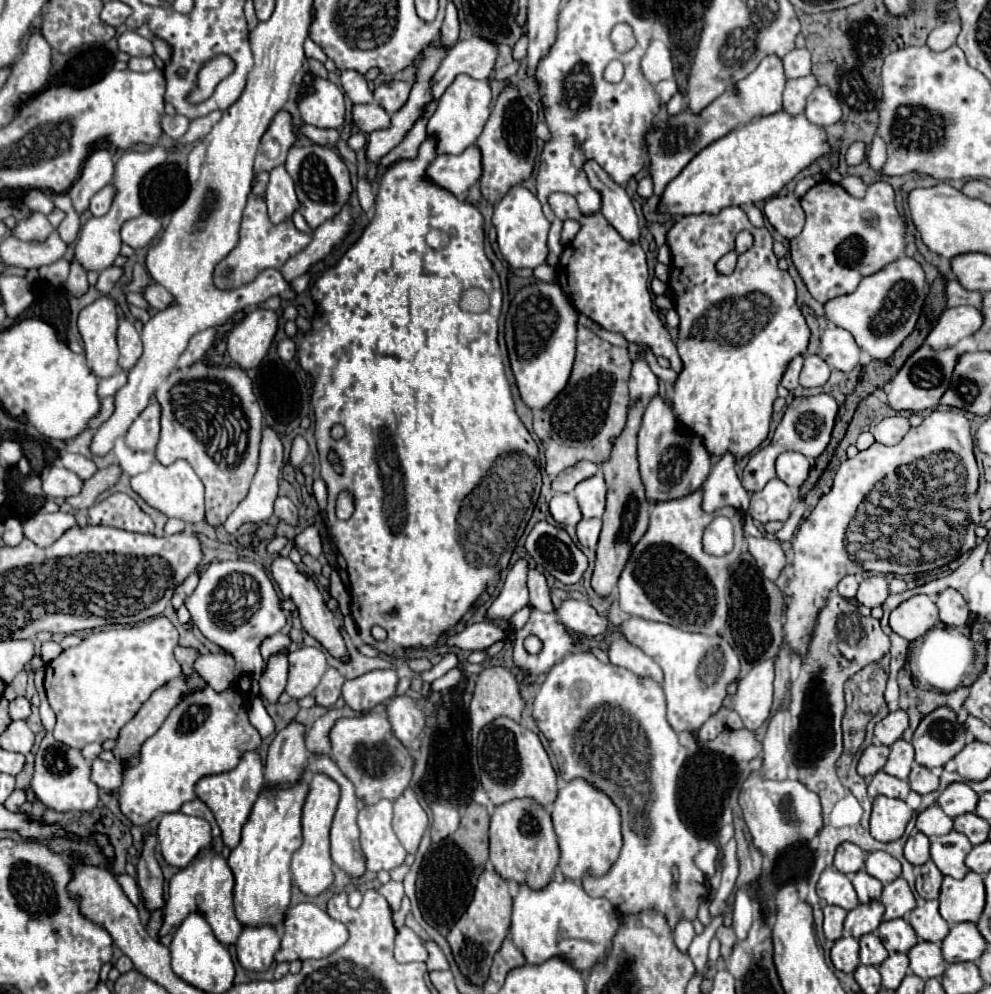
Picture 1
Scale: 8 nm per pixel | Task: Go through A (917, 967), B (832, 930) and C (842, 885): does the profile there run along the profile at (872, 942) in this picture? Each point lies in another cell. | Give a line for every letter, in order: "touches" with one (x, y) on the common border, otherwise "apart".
A: apart
B: apart
C: apart

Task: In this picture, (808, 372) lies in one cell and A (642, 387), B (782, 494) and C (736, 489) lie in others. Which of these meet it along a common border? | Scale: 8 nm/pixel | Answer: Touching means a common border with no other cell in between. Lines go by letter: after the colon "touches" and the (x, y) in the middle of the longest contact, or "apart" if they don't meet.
A: apart
B: apart
C: apart

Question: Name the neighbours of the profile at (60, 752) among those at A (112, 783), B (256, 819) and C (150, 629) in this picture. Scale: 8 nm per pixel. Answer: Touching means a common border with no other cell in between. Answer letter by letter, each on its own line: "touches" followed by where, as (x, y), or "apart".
A: touches (92, 780)
B: apart
C: touches (54, 716)

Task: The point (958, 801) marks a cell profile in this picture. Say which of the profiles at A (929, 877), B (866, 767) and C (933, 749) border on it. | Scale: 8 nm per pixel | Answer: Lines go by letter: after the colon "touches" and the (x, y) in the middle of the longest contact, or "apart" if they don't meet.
A: apart
B: apart
C: apart

